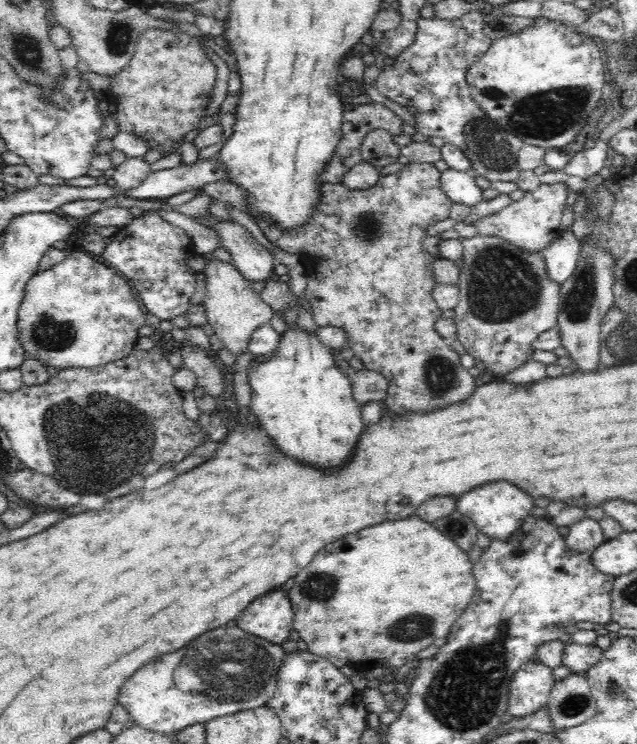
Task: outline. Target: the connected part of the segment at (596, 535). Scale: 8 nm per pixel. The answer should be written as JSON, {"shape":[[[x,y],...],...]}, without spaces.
{"shape":[[[591,518],[582,519],[569,526],[566,545],[572,551],[593,552],[604,541],[604,531],[599,522]]]}

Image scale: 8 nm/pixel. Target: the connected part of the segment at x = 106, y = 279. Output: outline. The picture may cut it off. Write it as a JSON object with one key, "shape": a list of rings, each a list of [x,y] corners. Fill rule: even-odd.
{"shape":[[[71,250],[68,252],[67,257],[53,266],[51,269],[39,271],[26,285],[24,298],[20,301],[20,308],[17,318],[17,341],[20,343],[21,348],[30,358],[39,360],[42,364],[46,364],[46,367],[51,366],[60,370],[67,369],[90,369],[93,367],[100,367],[114,362],[128,356],[135,348],[136,342],[139,340],[138,329],[144,326],[146,311],[140,308],[138,300],[132,294],[132,286],[122,275],[116,273],[116,271],[104,263],[98,262],[93,254],[88,252],[82,252],[80,250]]]}

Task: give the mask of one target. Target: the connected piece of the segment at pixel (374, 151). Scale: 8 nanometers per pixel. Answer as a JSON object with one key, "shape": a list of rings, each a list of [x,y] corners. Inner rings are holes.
{"shape":[[[384,129],[368,133],[360,145],[361,160],[376,169],[396,162],[401,155],[401,148],[394,142],[393,137]]]}

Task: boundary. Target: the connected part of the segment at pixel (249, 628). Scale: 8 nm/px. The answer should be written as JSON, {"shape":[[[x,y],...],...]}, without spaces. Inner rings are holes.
{"shape":[[[276,588],[256,598],[256,602],[252,602],[252,606],[238,616],[236,624],[248,634],[281,645],[290,636],[294,615],[288,591]]]}

